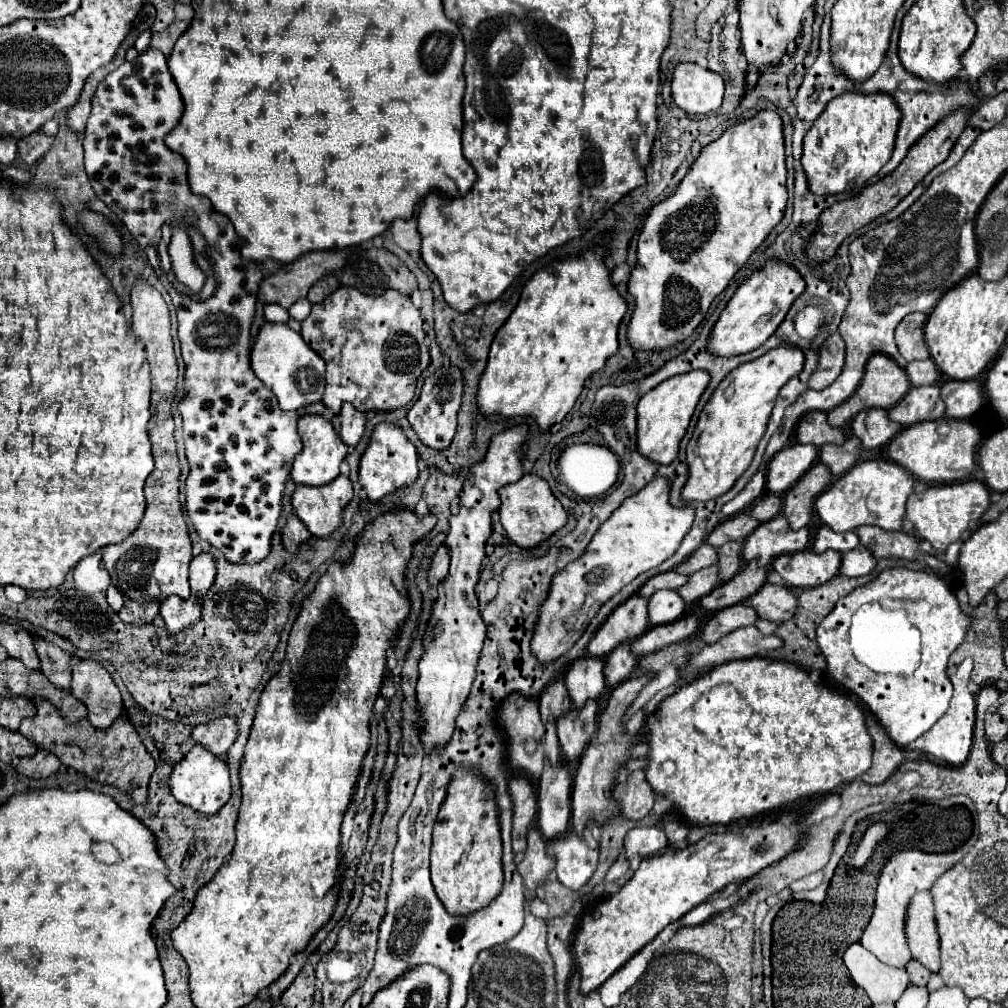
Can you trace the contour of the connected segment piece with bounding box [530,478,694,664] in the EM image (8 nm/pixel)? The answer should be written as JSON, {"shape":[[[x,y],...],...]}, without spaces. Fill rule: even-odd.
{"shape":[[[654,478],[648,486],[644,486],[638,494],[626,498],[612,516],[598,528],[592,536],[586,552],[580,560],[570,562],[550,584],[548,598],[544,600],[538,620],[534,626],[534,636],[530,640],[530,652],[540,664],[548,664],[564,656],[572,644],[578,640],[576,636],[562,644],[566,630],[562,626],[562,618],[576,612],[576,608],[590,594],[596,602],[604,604],[616,592],[620,592],[626,584],[630,584],[642,572],[660,566],[666,558],[670,558],[680,546],[686,532],[692,528],[694,510],[692,508],[672,508],[668,502],[670,484],[666,478]]]}

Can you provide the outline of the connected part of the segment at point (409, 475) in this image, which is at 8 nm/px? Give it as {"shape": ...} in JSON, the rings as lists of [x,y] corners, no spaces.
{"shape":[[[380,422],[370,436],[368,448],[360,458],[360,484],[364,486],[372,502],[380,500],[386,494],[392,494],[396,488],[414,482],[418,476],[418,454],[416,446],[408,440],[404,430],[390,422]]]}

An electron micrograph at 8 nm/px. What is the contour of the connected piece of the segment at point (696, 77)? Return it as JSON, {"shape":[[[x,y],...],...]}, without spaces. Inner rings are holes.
{"shape":[[[678,64],[672,80],[672,98],[688,114],[710,114],[720,108],[724,82],[698,64]]]}

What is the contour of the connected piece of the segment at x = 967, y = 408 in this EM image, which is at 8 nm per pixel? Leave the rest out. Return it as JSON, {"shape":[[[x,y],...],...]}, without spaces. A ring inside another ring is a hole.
{"shape":[[[948,380],[940,388],[940,396],[946,404],[946,418],[968,420],[984,404],[984,390],[978,380]]]}

